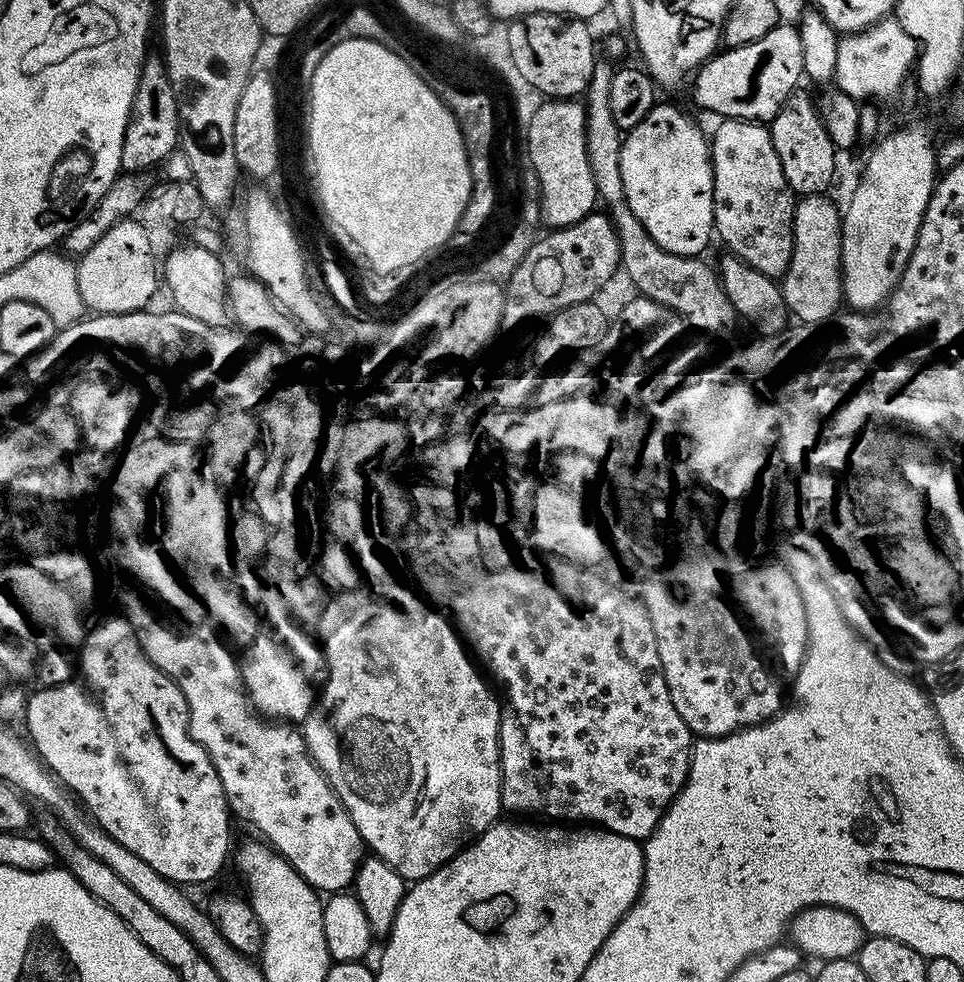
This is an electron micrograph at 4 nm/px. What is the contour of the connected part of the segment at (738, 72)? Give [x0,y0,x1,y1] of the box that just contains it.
[691,22,804,122]

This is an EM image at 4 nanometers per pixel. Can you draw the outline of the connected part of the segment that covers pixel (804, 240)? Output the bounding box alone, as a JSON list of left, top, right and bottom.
[782,194,844,326]

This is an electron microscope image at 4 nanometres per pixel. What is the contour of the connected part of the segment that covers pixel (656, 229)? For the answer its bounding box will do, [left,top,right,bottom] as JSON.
[621,102,714,257]

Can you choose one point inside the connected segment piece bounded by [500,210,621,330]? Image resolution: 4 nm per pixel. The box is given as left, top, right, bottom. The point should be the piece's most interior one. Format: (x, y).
(573, 264)

